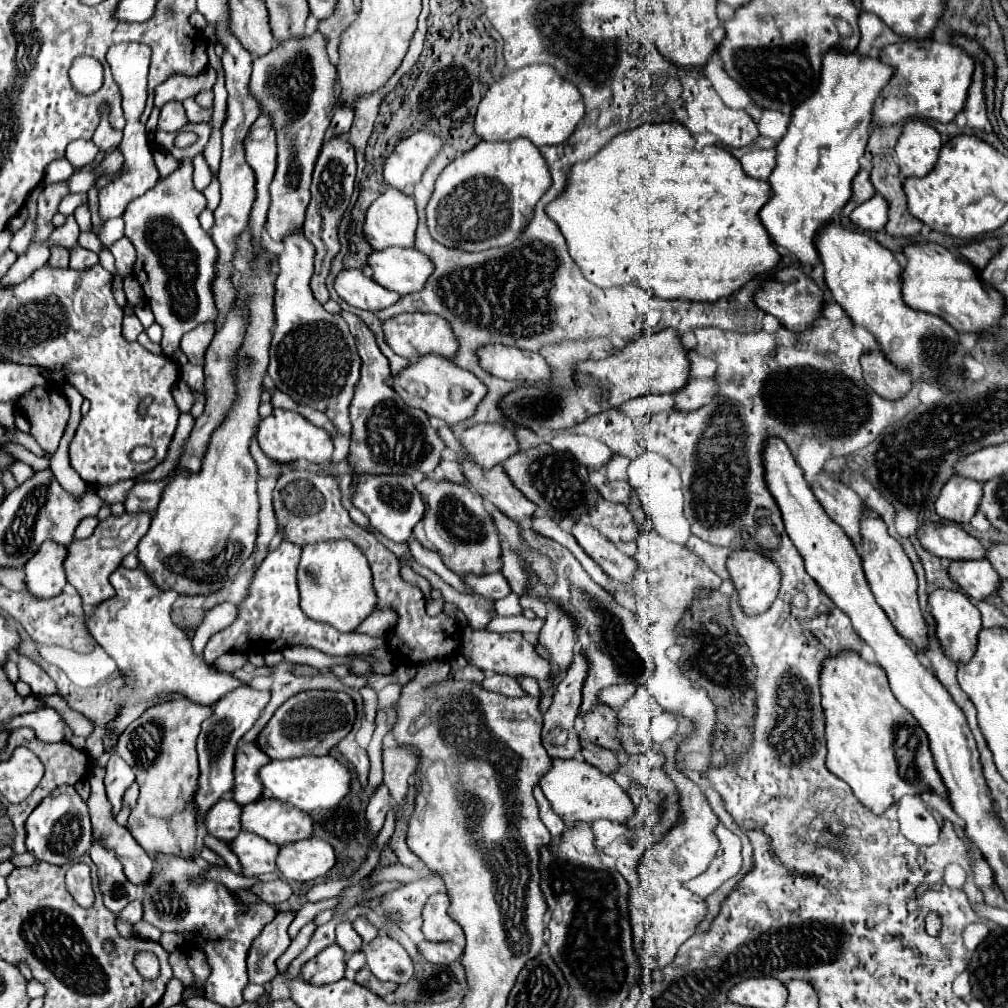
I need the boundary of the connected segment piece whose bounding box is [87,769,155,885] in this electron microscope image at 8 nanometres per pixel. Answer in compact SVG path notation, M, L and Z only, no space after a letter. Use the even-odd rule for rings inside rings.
M95 769L89 777L91 781L91 795L87 799L87 805L89 805L89 811L91 811L91 821L93 821L93 835L97 839L103 839L103 843L107 843L107 847L115 849L115 853L119 855L119 861L123 863L123 871L127 875L127 879L133 883L133 885L145 885L149 879L151 879L151 873L155 869L155 861L143 851L143 847L133 839L133 835L125 829L125 827L119 827L115 823L115 819L111 819L111 803L107 801L105 797L105 787L103 787L103 777L105 777L105 769Z

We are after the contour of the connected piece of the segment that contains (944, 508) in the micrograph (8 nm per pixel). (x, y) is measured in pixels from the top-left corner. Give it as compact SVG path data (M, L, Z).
M953 475L949 483L943 487L935 503L935 509L939 517L963 525L969 523L971 517L977 513L981 497L983 497L983 487L979 483L975 483L973 479L963 479L959 475Z

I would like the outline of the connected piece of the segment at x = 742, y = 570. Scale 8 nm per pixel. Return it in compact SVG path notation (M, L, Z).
M739 549L729 555L727 569L745 613L763 613L771 607L781 587L781 569L773 559L757 551Z

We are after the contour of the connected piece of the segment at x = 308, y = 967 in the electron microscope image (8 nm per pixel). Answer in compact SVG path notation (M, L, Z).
M333 943L303 965L301 979L305 983L321 987L343 979L343 973L345 973L345 953L343 949L337 947L337 943Z

